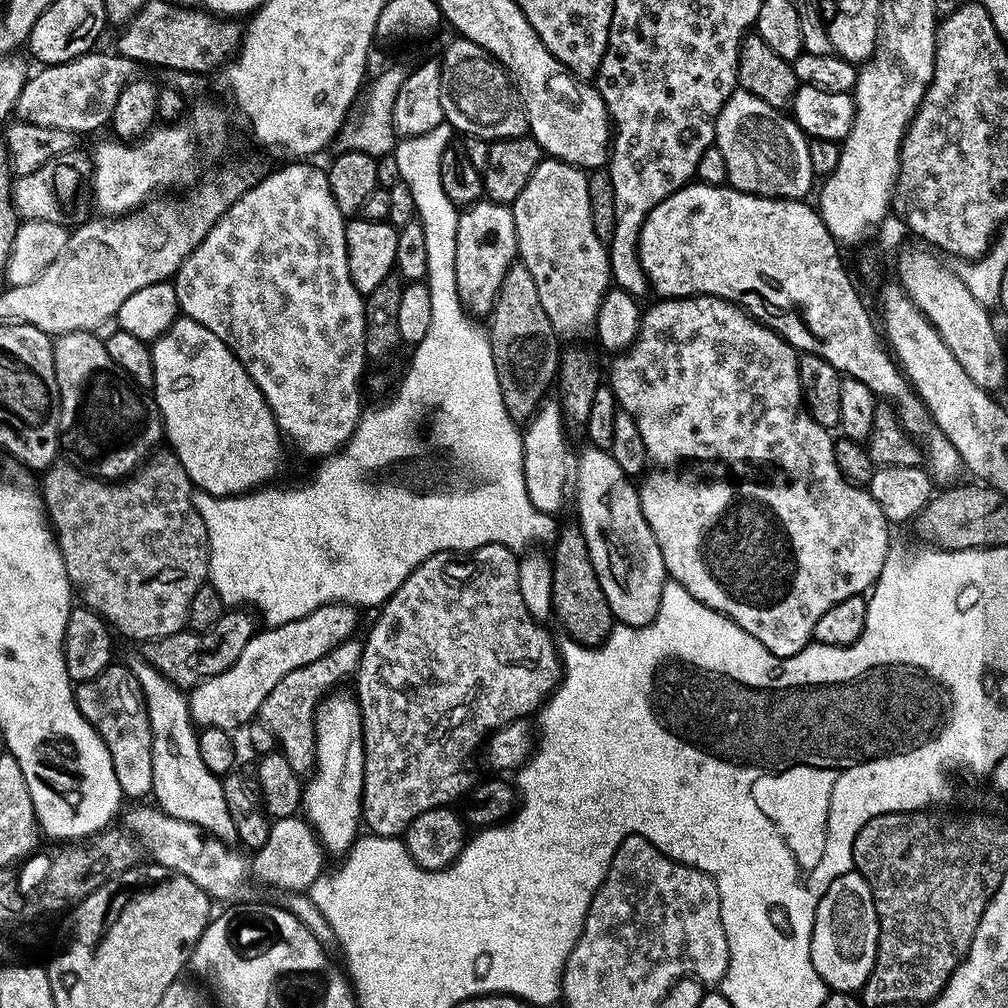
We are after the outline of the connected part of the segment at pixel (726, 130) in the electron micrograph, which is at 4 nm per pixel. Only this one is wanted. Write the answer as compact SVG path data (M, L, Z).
M738 88L724 101L716 120L715 147L726 162L727 183L739 192L757 196L775 196L776 199L803 199L807 197L816 175L810 159L810 140L787 113L774 108L748 91Z

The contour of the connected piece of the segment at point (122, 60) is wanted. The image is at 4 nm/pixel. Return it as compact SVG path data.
M91 50L72 61L41 67L38 70L41 72L33 71L18 96L15 119L75 134L92 132L96 124L107 125L111 108L118 106L118 94L137 75L138 65L115 51L98 51Z

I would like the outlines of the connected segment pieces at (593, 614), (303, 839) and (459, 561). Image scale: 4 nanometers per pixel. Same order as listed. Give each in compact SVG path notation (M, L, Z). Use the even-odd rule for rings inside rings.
M561 527L554 541L556 556L552 560L553 606L555 619L565 628L567 635L585 646L599 646L612 633L614 617L606 594L598 582L598 574L590 562L588 547L579 527Z
M291 816L275 820L267 836L266 845L255 851L251 859L250 872L264 884L285 893L305 893L320 875L323 875L326 854L314 829L307 819Z
M487 544L467 556L463 552L439 552L426 562L422 562L398 586L394 595L375 613L376 621L368 632L368 640L363 641L364 652L360 656L360 667L356 670L354 696L359 701L363 720L363 740L365 752L365 778L363 793L362 824L373 836L403 837L418 814L431 808L443 808L451 805L451 800L459 801L473 787L472 772L468 769L468 759L476 752L476 747L483 745L489 735L504 728L510 722L535 713L551 696L556 685L562 679L562 661L557 641L547 632L545 625L536 621L526 610L519 589L519 559L517 553L504 544Z

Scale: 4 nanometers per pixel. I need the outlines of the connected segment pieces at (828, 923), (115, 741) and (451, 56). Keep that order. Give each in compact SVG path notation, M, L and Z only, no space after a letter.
M855 870L834 878L834 882L830 882L826 894L818 902L810 938L810 958L814 962L814 970L818 970L831 991L856 994L863 989L864 983L870 978L870 970L874 970L879 933L878 914L866 878Z
M113 662L109 668L102 670L102 674L98 674L98 678L76 684L74 691L78 710L82 710L85 718L96 727L102 742L106 742L106 750L110 750L121 793L125 797L147 797L154 782L154 766L151 765L151 724L137 678L128 666Z
M458 36L455 39L454 44L442 55L445 63L455 62L452 66L452 84L450 80L448 88L449 95L442 97L445 121L451 124L455 131L466 130L471 137L489 142L525 135L526 113L517 91L510 87L510 80L503 65L497 64L482 48L468 42L464 37Z

